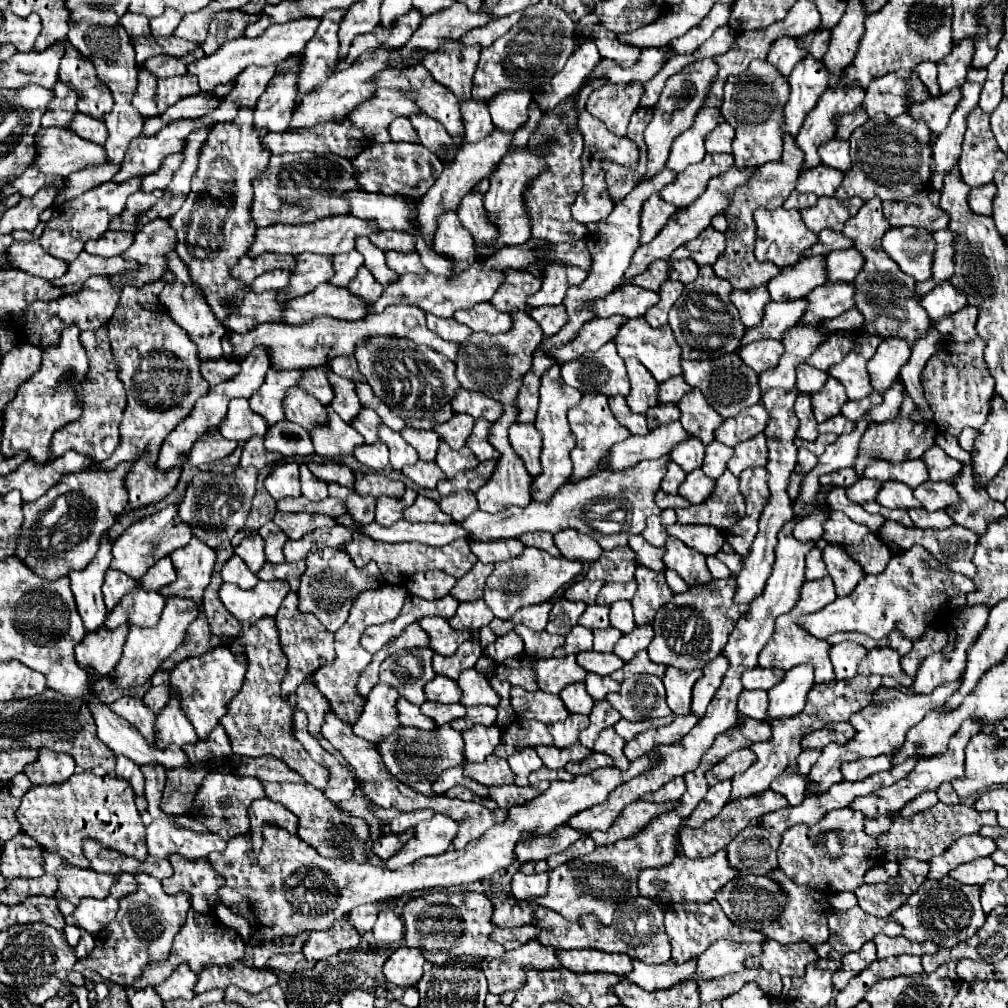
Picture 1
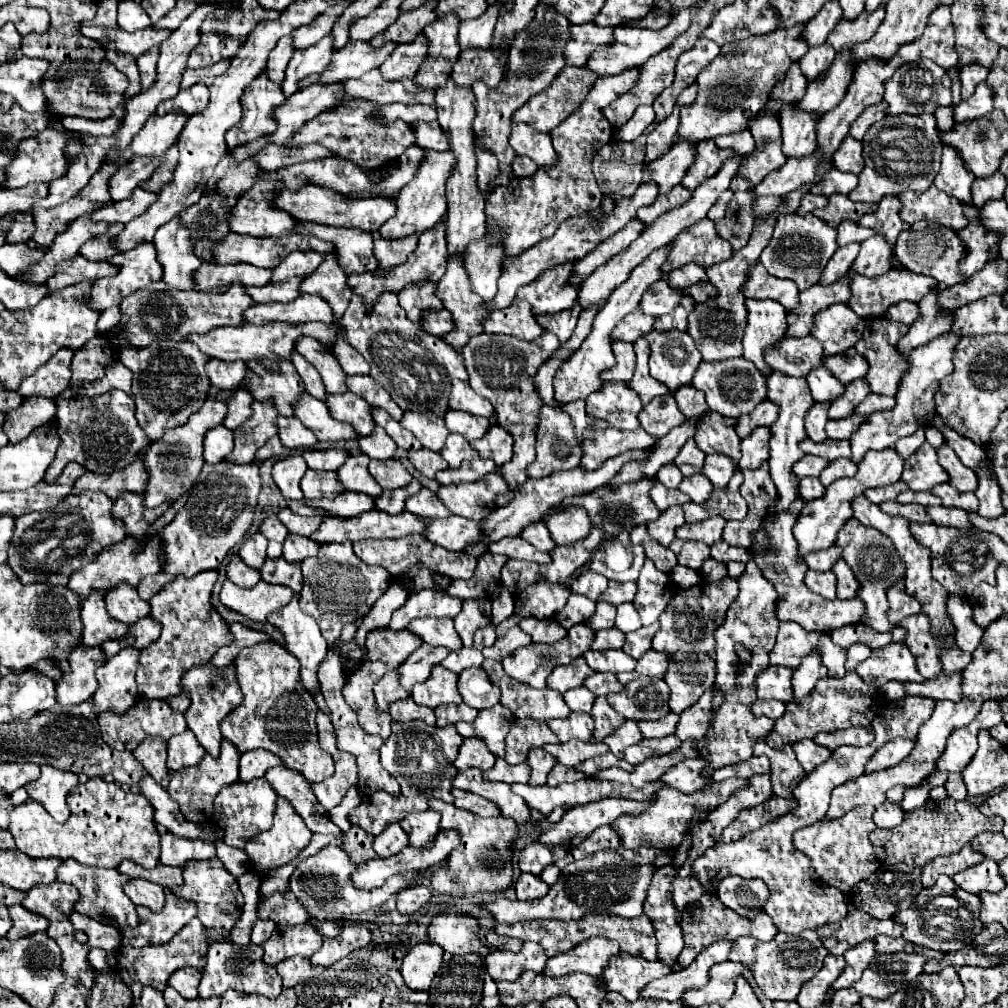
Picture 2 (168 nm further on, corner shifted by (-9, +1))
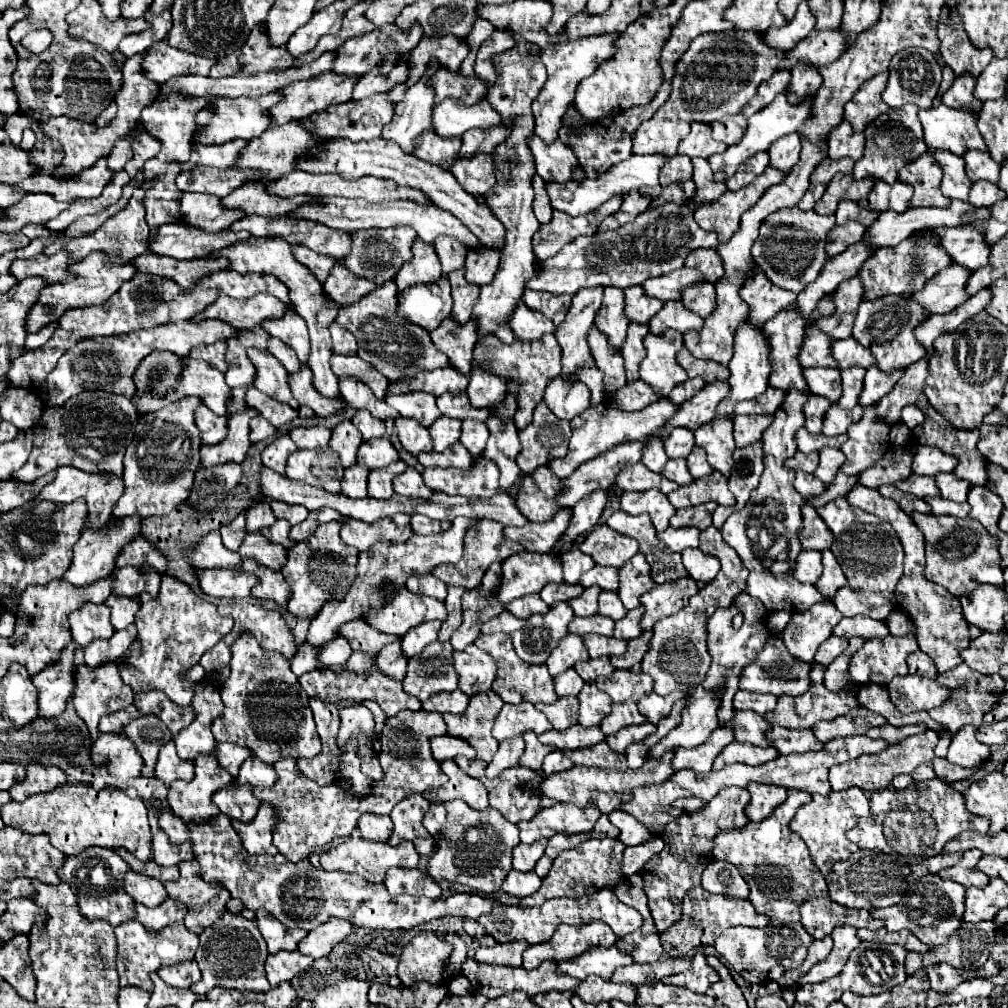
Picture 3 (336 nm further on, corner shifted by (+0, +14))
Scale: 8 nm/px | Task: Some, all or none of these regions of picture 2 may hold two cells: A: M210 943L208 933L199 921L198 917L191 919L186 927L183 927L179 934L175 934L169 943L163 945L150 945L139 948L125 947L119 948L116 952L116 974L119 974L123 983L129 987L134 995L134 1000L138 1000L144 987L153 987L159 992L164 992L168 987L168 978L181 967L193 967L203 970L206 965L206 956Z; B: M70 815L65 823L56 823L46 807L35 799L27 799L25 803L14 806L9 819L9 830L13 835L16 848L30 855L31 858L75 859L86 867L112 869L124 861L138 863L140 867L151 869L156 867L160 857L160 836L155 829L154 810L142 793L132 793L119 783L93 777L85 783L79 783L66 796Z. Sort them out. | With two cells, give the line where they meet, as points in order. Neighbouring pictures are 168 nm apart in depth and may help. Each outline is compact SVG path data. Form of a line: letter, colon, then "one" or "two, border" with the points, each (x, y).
A: one
B: one

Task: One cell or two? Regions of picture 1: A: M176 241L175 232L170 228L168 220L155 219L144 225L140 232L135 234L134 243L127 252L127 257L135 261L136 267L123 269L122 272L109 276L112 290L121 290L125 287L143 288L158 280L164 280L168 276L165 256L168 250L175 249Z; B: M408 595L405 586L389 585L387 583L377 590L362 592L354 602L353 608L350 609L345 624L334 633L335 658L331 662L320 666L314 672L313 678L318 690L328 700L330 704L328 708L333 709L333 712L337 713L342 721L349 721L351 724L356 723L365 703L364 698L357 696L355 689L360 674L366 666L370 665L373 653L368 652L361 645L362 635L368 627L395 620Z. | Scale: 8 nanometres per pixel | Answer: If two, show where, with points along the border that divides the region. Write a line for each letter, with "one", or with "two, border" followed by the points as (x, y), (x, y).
A: one
B: one

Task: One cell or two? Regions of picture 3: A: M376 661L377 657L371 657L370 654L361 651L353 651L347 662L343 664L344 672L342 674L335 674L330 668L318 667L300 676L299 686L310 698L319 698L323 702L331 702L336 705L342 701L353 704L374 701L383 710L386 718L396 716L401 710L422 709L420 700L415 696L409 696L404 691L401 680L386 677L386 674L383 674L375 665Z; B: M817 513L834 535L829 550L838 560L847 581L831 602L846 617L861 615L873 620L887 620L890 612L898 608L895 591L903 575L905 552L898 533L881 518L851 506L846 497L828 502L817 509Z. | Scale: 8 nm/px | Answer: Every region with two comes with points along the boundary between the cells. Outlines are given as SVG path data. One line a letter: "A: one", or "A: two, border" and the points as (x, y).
A: one
B: one

